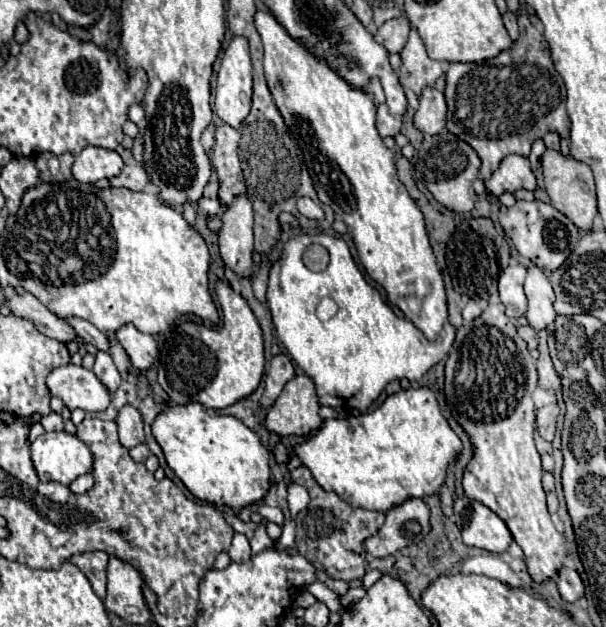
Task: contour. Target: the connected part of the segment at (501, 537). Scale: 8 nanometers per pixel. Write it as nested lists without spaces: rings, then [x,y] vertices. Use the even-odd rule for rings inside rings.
[[[457,498],[453,522],[457,522],[467,546],[475,546],[491,554],[501,554],[507,552],[509,544],[513,542],[505,522],[477,500]]]

